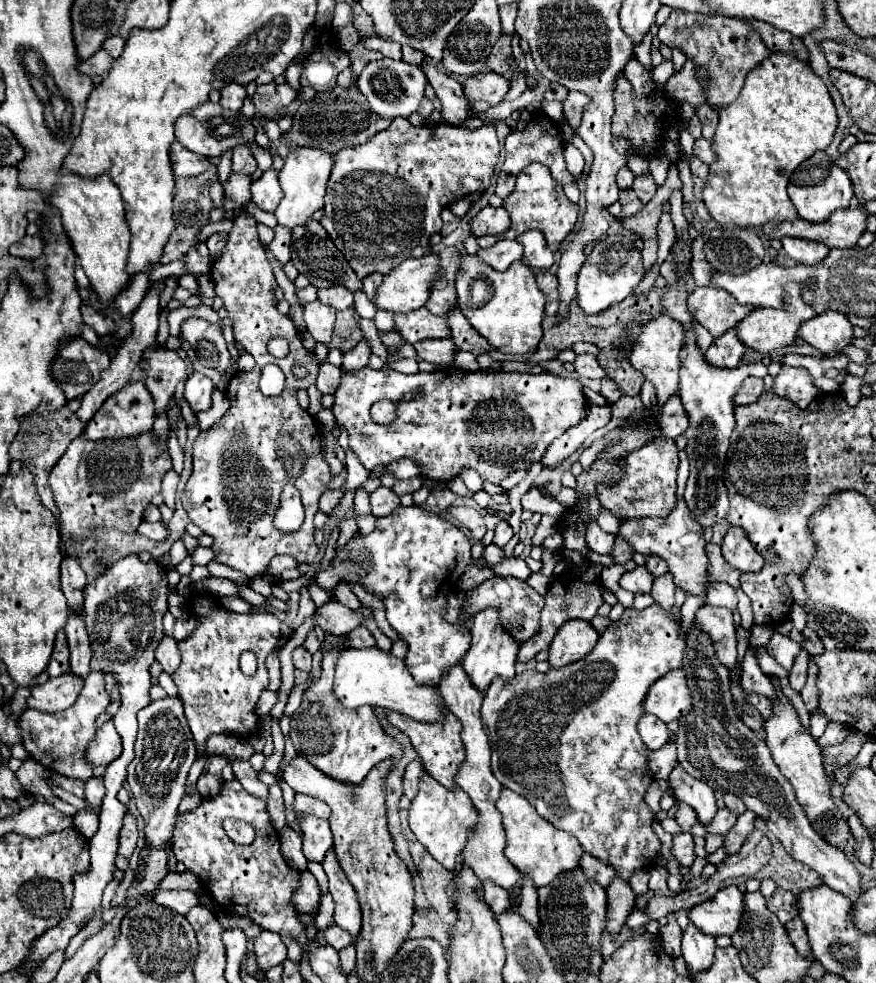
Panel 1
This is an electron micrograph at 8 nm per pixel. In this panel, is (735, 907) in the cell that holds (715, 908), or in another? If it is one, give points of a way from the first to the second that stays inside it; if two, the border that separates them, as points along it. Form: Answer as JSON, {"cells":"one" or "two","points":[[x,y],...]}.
{"cells":"one","points":[[725,903]]}

